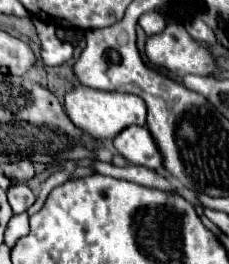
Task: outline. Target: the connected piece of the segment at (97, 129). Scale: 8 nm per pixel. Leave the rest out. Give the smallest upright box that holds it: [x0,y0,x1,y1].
[64,85,146,139]

